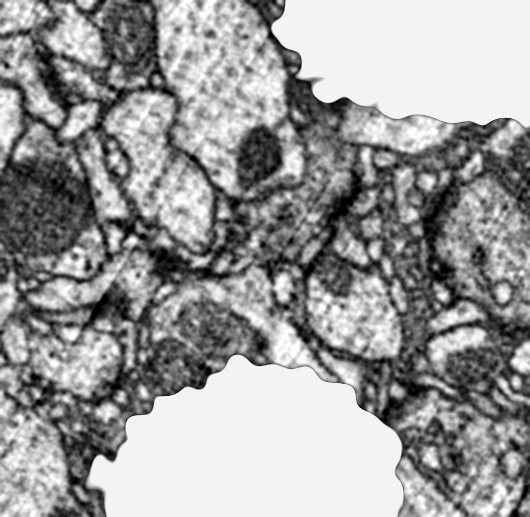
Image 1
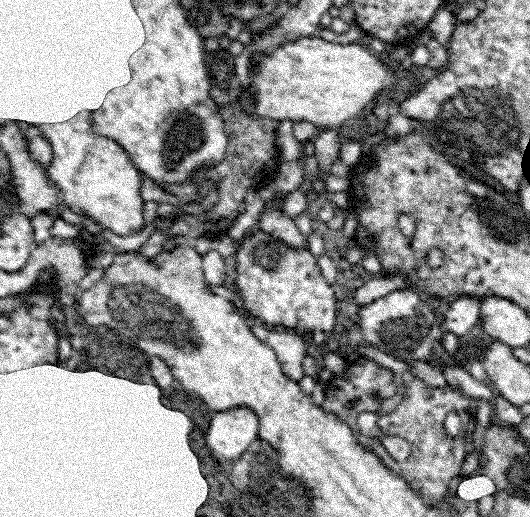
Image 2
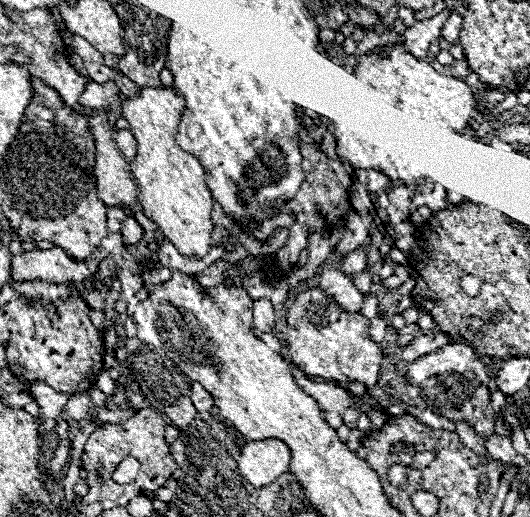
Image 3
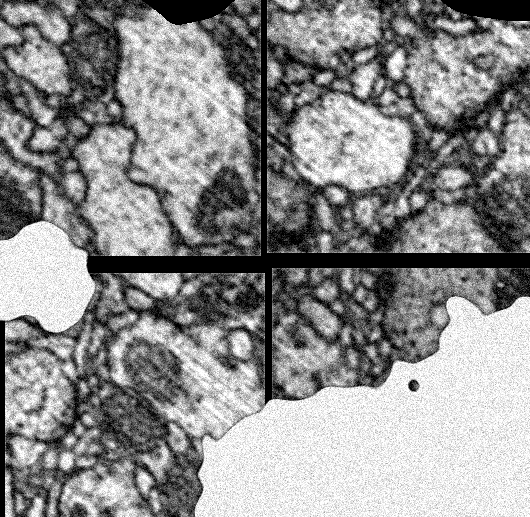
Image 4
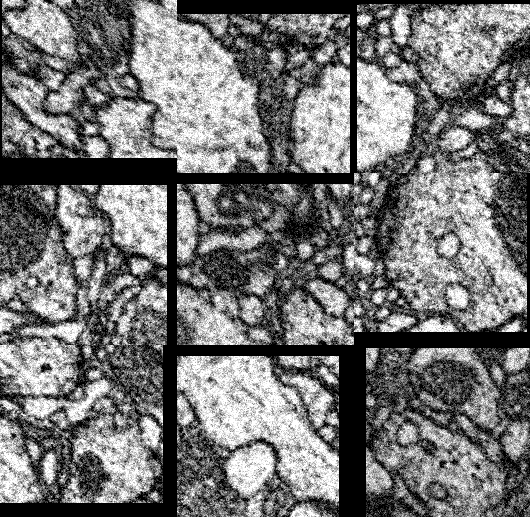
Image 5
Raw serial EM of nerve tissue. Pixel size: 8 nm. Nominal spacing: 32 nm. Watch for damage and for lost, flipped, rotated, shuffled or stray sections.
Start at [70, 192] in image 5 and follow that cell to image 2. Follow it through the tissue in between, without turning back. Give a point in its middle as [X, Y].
[31, 183]

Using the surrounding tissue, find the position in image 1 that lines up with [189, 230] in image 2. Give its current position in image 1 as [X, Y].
[261, 251]

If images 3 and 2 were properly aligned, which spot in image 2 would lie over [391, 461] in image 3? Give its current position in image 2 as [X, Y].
[357, 410]

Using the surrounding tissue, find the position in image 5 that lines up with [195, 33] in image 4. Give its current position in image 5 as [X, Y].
[208, 44]

